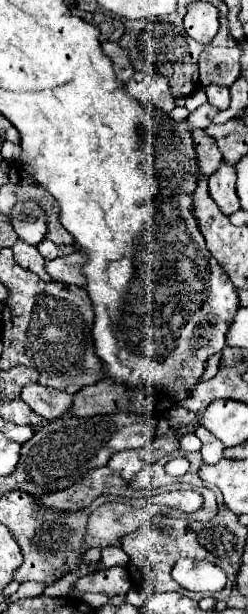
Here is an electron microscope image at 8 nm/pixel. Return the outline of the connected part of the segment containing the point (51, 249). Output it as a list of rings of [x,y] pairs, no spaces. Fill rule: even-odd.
[[[44,239],[44,241],[38,245],[38,251],[42,253],[44,259],[58,259],[58,257],[76,253],[76,251],[78,251],[78,245],[56,245],[56,243],[52,243],[50,239]]]

